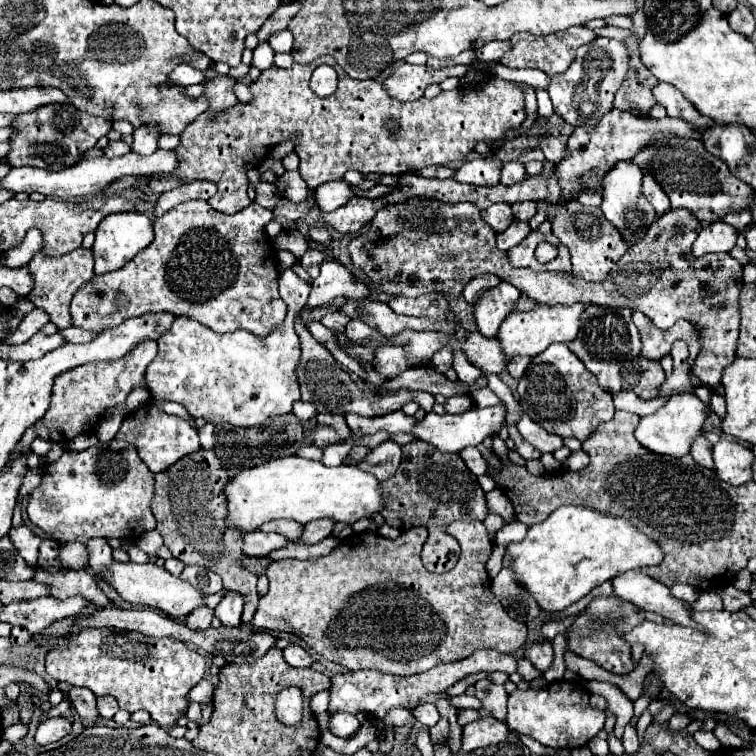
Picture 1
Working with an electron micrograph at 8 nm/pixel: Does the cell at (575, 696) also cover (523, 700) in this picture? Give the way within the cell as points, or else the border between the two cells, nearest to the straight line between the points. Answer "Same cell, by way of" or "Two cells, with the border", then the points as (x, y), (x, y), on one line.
Same cell, by way of (549, 704)

